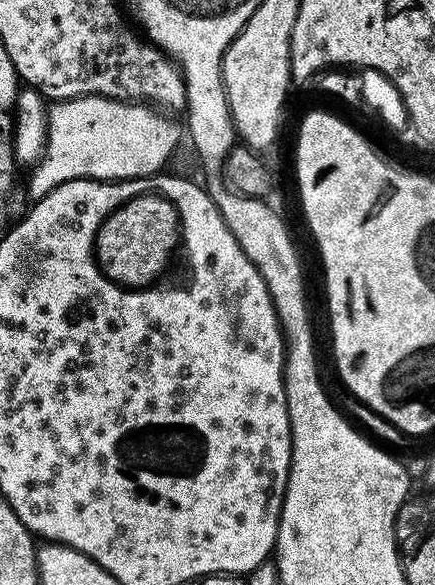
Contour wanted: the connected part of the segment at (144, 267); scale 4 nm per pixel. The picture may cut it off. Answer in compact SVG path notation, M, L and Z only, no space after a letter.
M160 187L127 201L99 225L95 254L97 266L111 281L124 287L153 293L156 289L188 289L195 283L193 264L185 247L176 204L159 195Z

